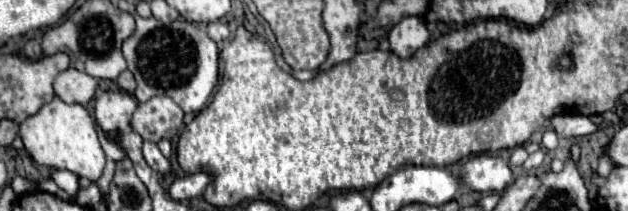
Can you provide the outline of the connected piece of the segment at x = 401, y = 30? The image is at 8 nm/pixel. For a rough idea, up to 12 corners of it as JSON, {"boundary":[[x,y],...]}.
{"boundary":[[407,16],[389,32],[391,50],[411,58],[429,40],[425,20]]}

